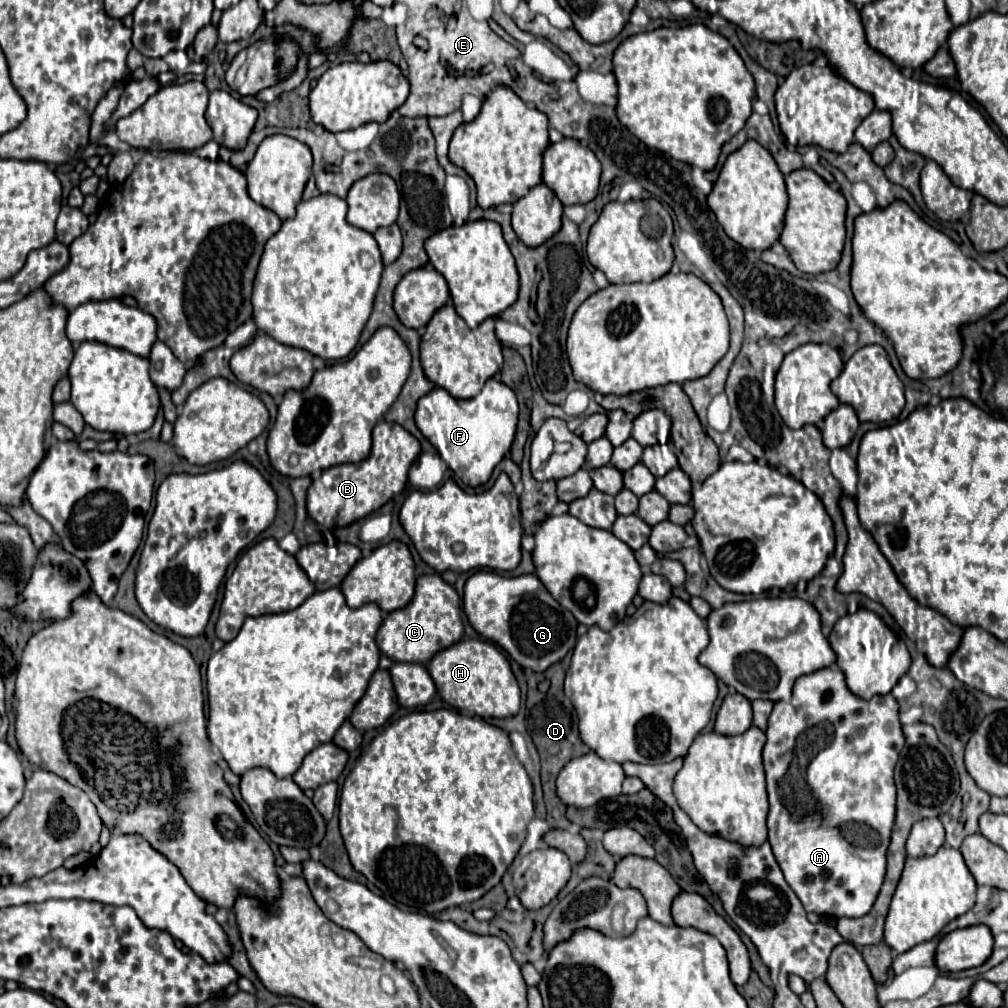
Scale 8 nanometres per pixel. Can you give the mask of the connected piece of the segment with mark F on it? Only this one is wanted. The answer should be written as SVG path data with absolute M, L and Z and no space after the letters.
M489 378L483 390L469 400L457 400L447 390L433 388L421 402L417 402L415 422L463 484L481 486L509 452L517 430L517 414L519 406L515 392L503 382Z

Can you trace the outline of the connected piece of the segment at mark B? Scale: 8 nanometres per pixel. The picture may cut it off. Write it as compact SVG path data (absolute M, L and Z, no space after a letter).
M379 422L373 428L371 456L359 464L339 464L321 472L307 490L307 514L323 528L345 528L379 510L405 488L407 470L421 454L419 440L395 422Z

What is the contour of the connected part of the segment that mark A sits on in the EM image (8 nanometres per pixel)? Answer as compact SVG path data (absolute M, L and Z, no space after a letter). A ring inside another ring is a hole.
M823 668L817 670L813 674L801 676L795 686L793 686L793 696L789 702L775 702L773 714L769 716L769 728L767 728L767 744L763 748L763 762L765 762L765 774L767 774L767 794L769 794L769 818L767 818L767 826L769 826L769 844L773 848L775 860L787 880L787 884L791 886L791 890L797 894L797 898L801 900L803 908L807 912L817 912L823 916L833 916L833 918L861 918L865 916L879 890L881 884L885 880L885 866L887 866L887 848L891 842L891 828L895 822L895 782L893 782L893 770L899 758L899 752L905 746L905 736L901 730L901 722L899 722L899 704L897 700L887 694L887 696L873 696L871 702L857 698L855 694L851 694L851 690L845 684L845 676L841 674L841 670L837 668ZM815 730L815 736L805 736L805 732Z

